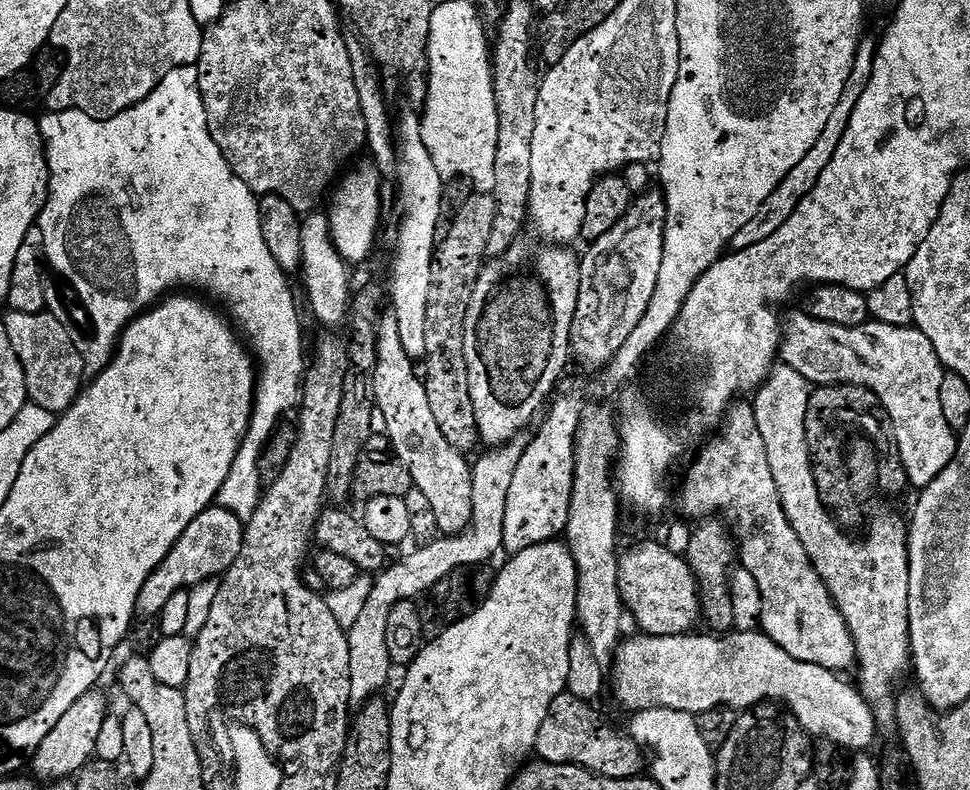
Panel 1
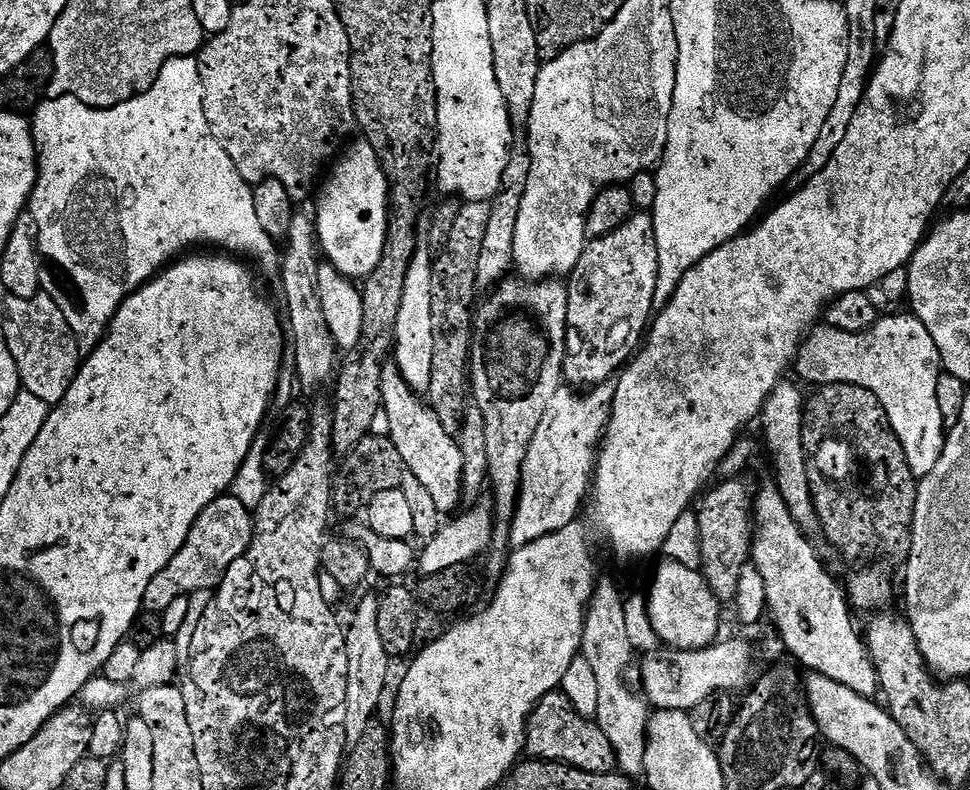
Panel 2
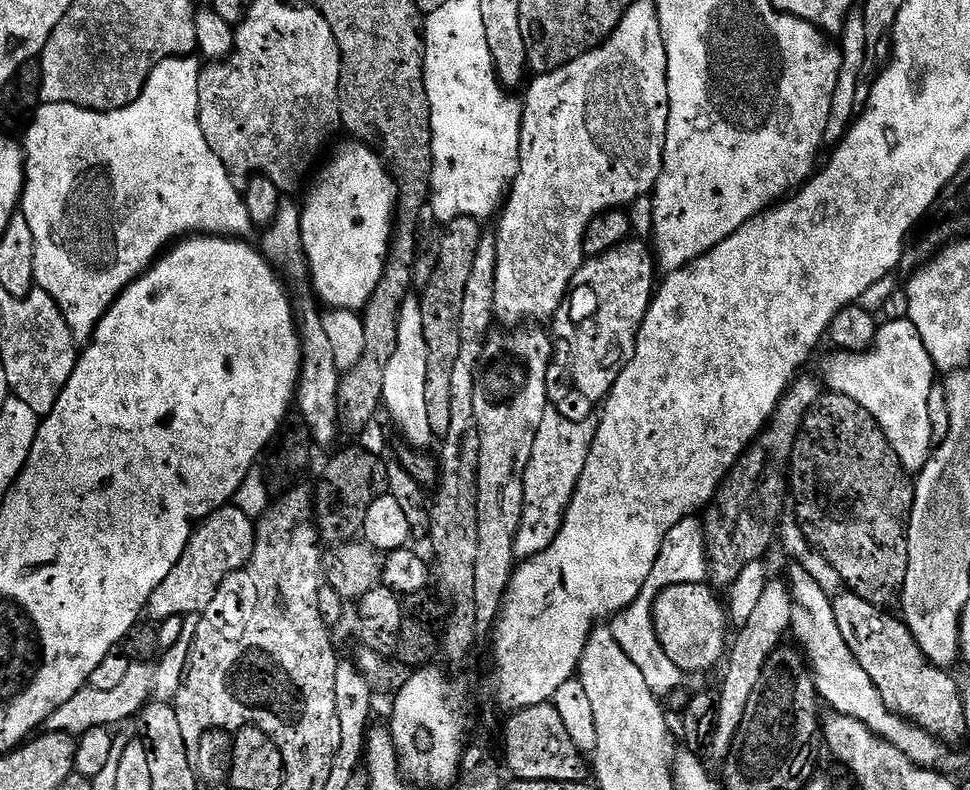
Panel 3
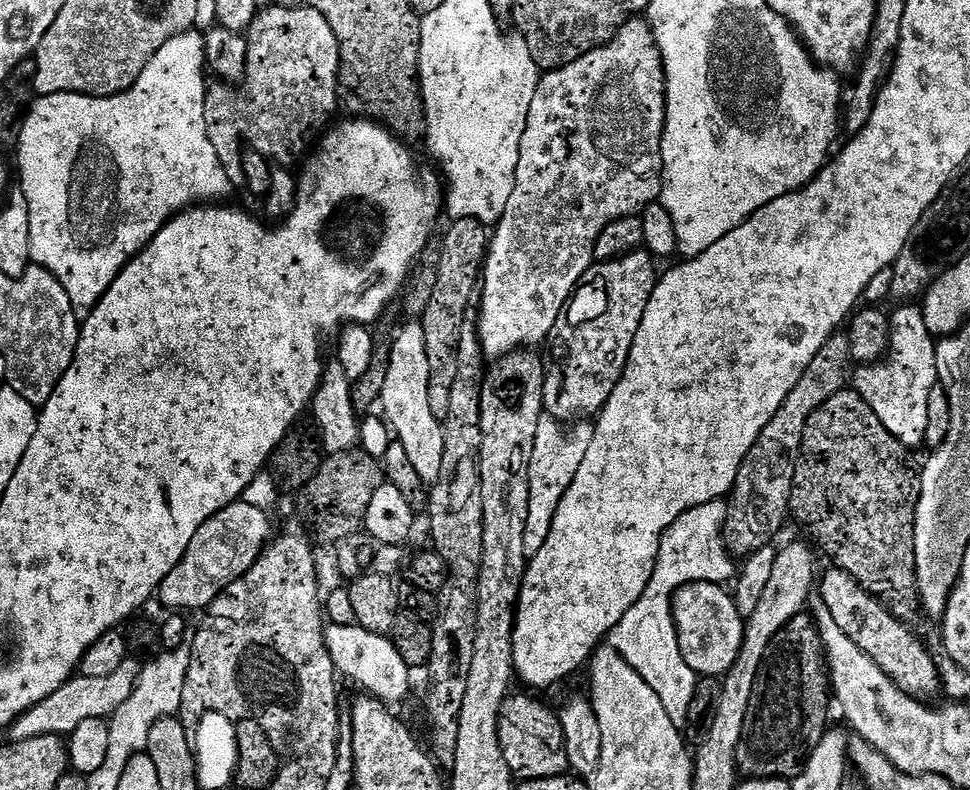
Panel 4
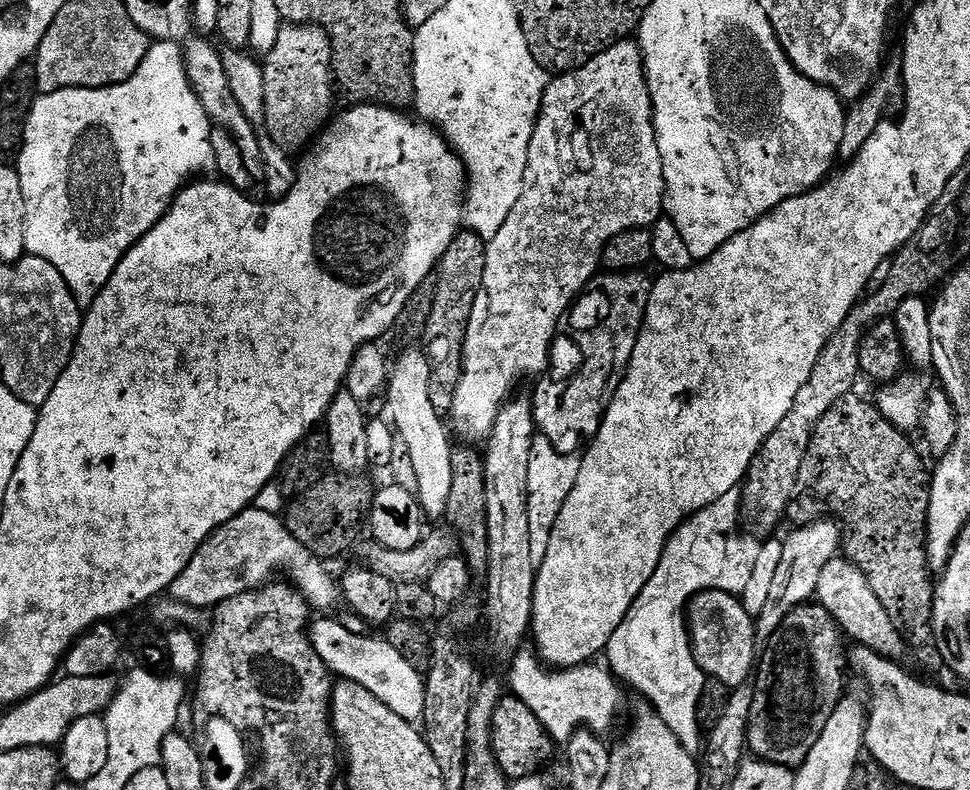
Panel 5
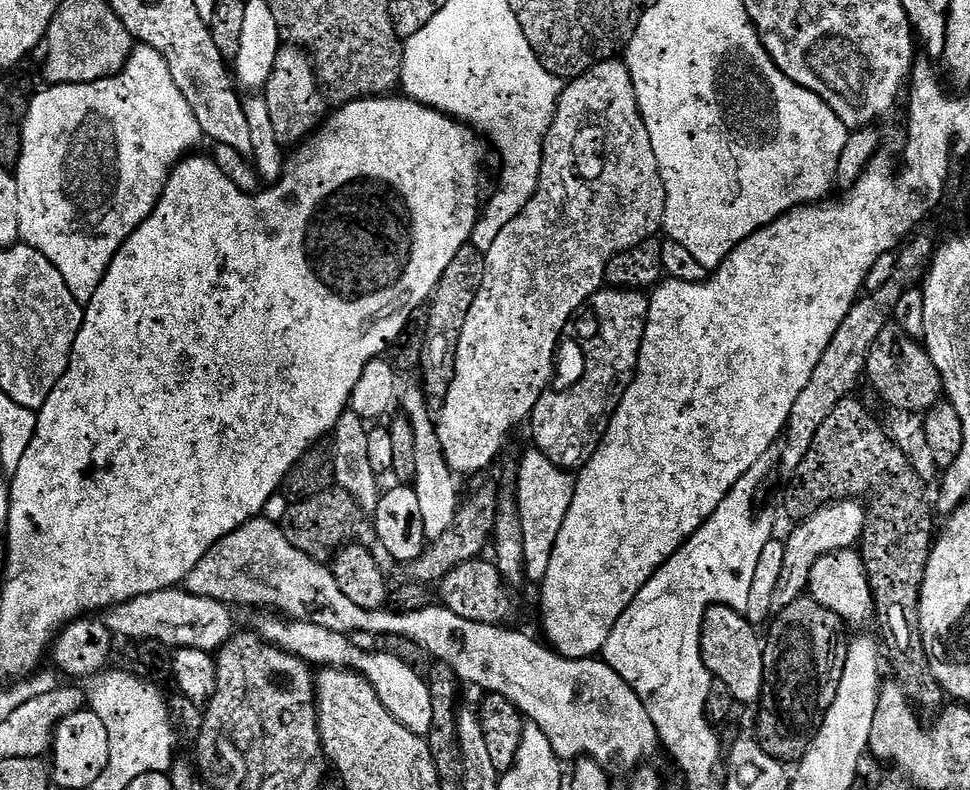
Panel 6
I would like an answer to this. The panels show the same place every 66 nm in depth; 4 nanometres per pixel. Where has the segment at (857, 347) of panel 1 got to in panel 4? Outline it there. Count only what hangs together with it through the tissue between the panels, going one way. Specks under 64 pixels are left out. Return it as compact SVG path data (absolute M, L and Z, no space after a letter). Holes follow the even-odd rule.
M900 306L895 313L891 313L892 340L888 343L888 355L883 360L860 366L854 372L854 388L859 392L860 397L865 400L878 414L882 426L890 430L895 440L899 440L909 450L919 449L920 443L928 436L928 403L932 400L932 391L937 391L938 377L936 375L936 345L937 341L932 331L926 326L923 311L916 306Z

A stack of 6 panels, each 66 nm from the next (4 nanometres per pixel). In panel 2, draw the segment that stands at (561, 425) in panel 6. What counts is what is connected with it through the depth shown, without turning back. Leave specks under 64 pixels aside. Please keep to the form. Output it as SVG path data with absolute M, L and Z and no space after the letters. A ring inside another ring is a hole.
M637 211L632 217L624 223L624 225L616 230L614 234L610 234L604 240L591 241L585 247L582 258L578 262L578 266L571 274L567 281L568 290L568 333L564 339L564 366L563 379L574 385L573 387L589 388L596 387L598 384L604 384L605 381L611 379L620 369L625 367L629 358L637 351L641 342L645 339L646 329L649 327L650 321L654 316L654 294L656 293L656 283L658 282L658 242L654 234L654 222L651 215L647 211Z

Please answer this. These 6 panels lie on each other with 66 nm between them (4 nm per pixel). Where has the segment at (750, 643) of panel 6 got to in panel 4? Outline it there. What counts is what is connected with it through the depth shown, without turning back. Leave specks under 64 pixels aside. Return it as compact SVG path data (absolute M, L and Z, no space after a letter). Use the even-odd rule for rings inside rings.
M710 582L688 583L672 597L672 616L678 634L679 650L683 658L698 676L720 678L727 675L737 662L744 641L745 617L737 608L735 597L723 585Z

